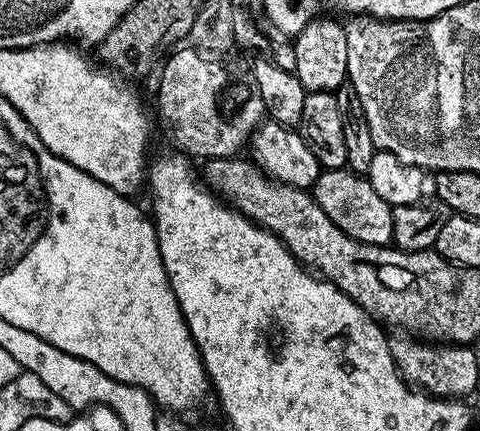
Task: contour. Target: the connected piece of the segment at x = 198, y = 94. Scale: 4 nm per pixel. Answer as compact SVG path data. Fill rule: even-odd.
M190 46L182 47L171 51L165 57L165 60L167 59L166 65L164 65L165 60L161 65L161 68L163 68L162 77L158 80L158 112L162 115L163 122L170 127L171 138L183 148L179 149L187 157L202 156L201 158L209 158L211 160L237 157L241 153L238 151L241 148L243 151L247 147L250 137L253 136L258 125L263 123L266 116L266 107L260 98L260 94L249 79L240 81L234 88L234 120L230 116L225 116L222 113L222 95L225 94L226 87L230 84L229 70L221 64L221 59L211 58L209 55L195 51Z

